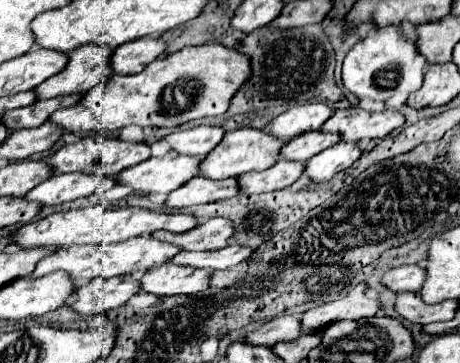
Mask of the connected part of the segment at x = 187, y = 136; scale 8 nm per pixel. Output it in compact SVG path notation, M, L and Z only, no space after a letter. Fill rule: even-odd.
M200 125L200 127L188 129L188 131L170 133L164 137L164 141L168 141L170 149L180 155L204 157L208 151L212 151L220 143L222 135L224 135L224 131L218 125L214 125L214 127Z

